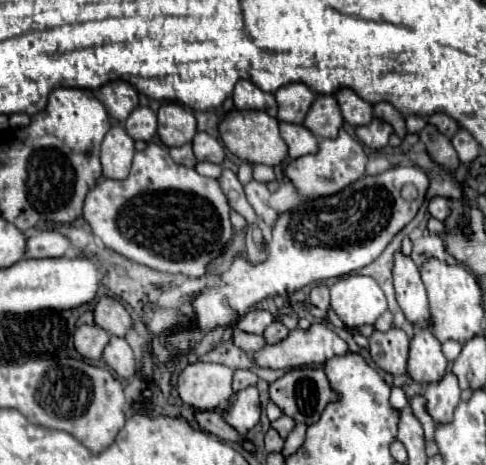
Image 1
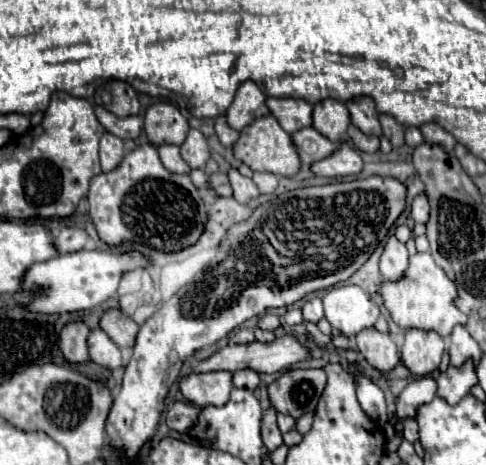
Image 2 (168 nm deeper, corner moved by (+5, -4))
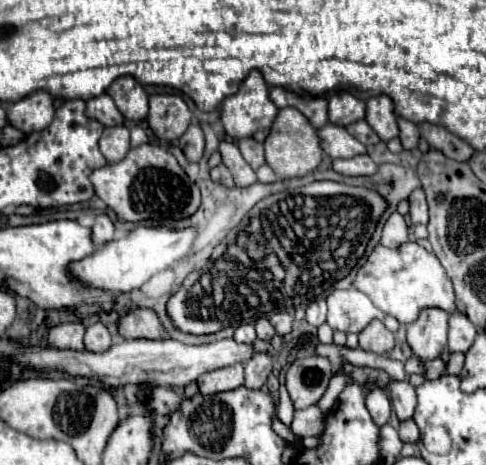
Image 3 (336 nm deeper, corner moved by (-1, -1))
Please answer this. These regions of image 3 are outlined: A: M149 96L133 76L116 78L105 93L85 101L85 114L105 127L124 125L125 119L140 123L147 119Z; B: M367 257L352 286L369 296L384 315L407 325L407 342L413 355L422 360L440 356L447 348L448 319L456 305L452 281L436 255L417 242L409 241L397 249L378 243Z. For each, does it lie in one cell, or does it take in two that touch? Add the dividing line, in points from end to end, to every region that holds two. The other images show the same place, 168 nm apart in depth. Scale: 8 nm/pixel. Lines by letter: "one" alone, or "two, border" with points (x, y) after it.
A: two, border (105, 93), (111, 98), (125, 118)
B: two, border (449, 313), (445, 309), (426, 306), (418, 314), (417, 318), (407, 325)

